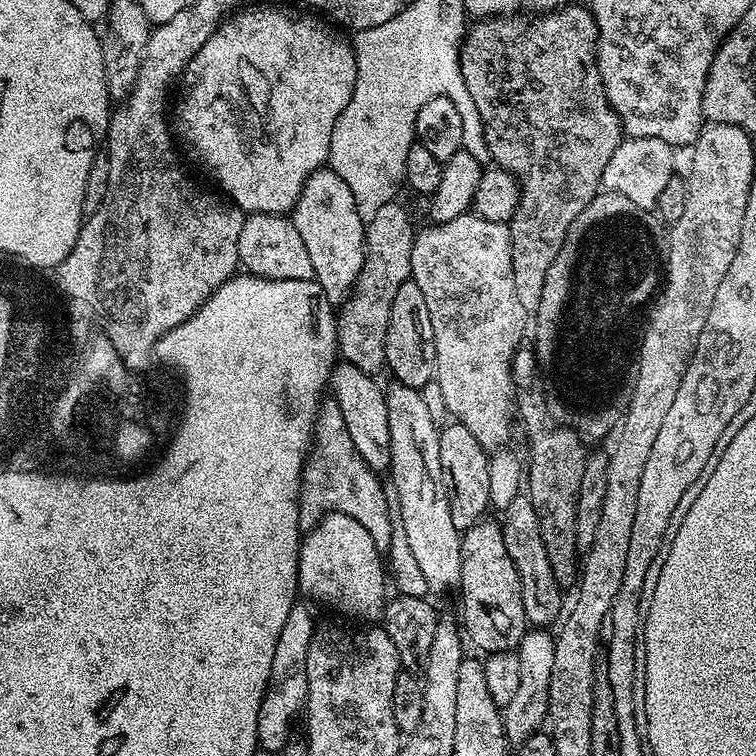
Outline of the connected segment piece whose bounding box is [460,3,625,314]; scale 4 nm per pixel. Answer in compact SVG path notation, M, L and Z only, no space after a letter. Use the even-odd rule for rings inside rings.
M565 3L550 12L533 15L533 20L516 18L480 18L467 29L460 46L460 69L478 106L484 138L491 163L505 168L518 185L516 209L508 221L514 290L525 313L534 314L542 302L542 282L550 262L562 250L568 229L601 191L606 162L625 139L620 116L610 106L602 86L602 74L596 65L598 26L587 7Z

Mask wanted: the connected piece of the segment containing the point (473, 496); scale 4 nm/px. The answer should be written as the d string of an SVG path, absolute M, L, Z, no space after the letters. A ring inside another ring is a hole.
M448 422L439 429L441 444L441 468L444 475L445 489L449 496L449 506L454 526L463 534L470 526L474 526L485 517L490 508L490 466L489 453L466 430L466 426Z

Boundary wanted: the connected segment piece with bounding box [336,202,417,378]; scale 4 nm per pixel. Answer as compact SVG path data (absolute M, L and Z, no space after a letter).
M400 202L382 206L382 210L378 210L378 214L374 214L374 218L366 221L362 270L358 274L355 286L348 293L348 299L338 308L336 346L339 355L347 363L358 366L358 370L362 370L362 374L373 378L379 377L379 372L383 373L386 368L384 363L386 358L386 326L390 326L390 306L394 306L394 298L398 295L402 282L406 282L412 275L412 251L414 250L416 233L417 229L412 228L412 220Z

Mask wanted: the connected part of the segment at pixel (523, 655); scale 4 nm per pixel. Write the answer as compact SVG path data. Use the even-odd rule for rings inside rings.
M533 627L525 632L520 644L514 650L518 658L518 691L510 698L508 705L502 710L504 718L504 739L509 745L519 746L526 738L541 731L548 718L548 687L550 673L554 670L554 646L556 641L551 631L543 627Z

